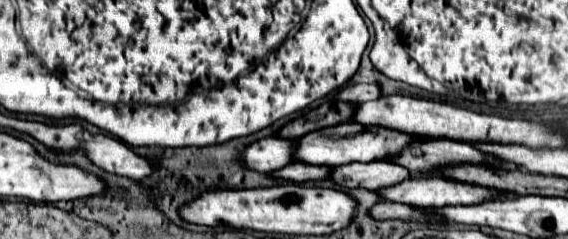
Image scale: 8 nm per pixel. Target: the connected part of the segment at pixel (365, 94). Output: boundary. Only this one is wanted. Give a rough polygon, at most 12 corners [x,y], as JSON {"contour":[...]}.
{"contour":[[374,83],[348,85],[338,93],[340,101],[366,103],[380,97]]}

